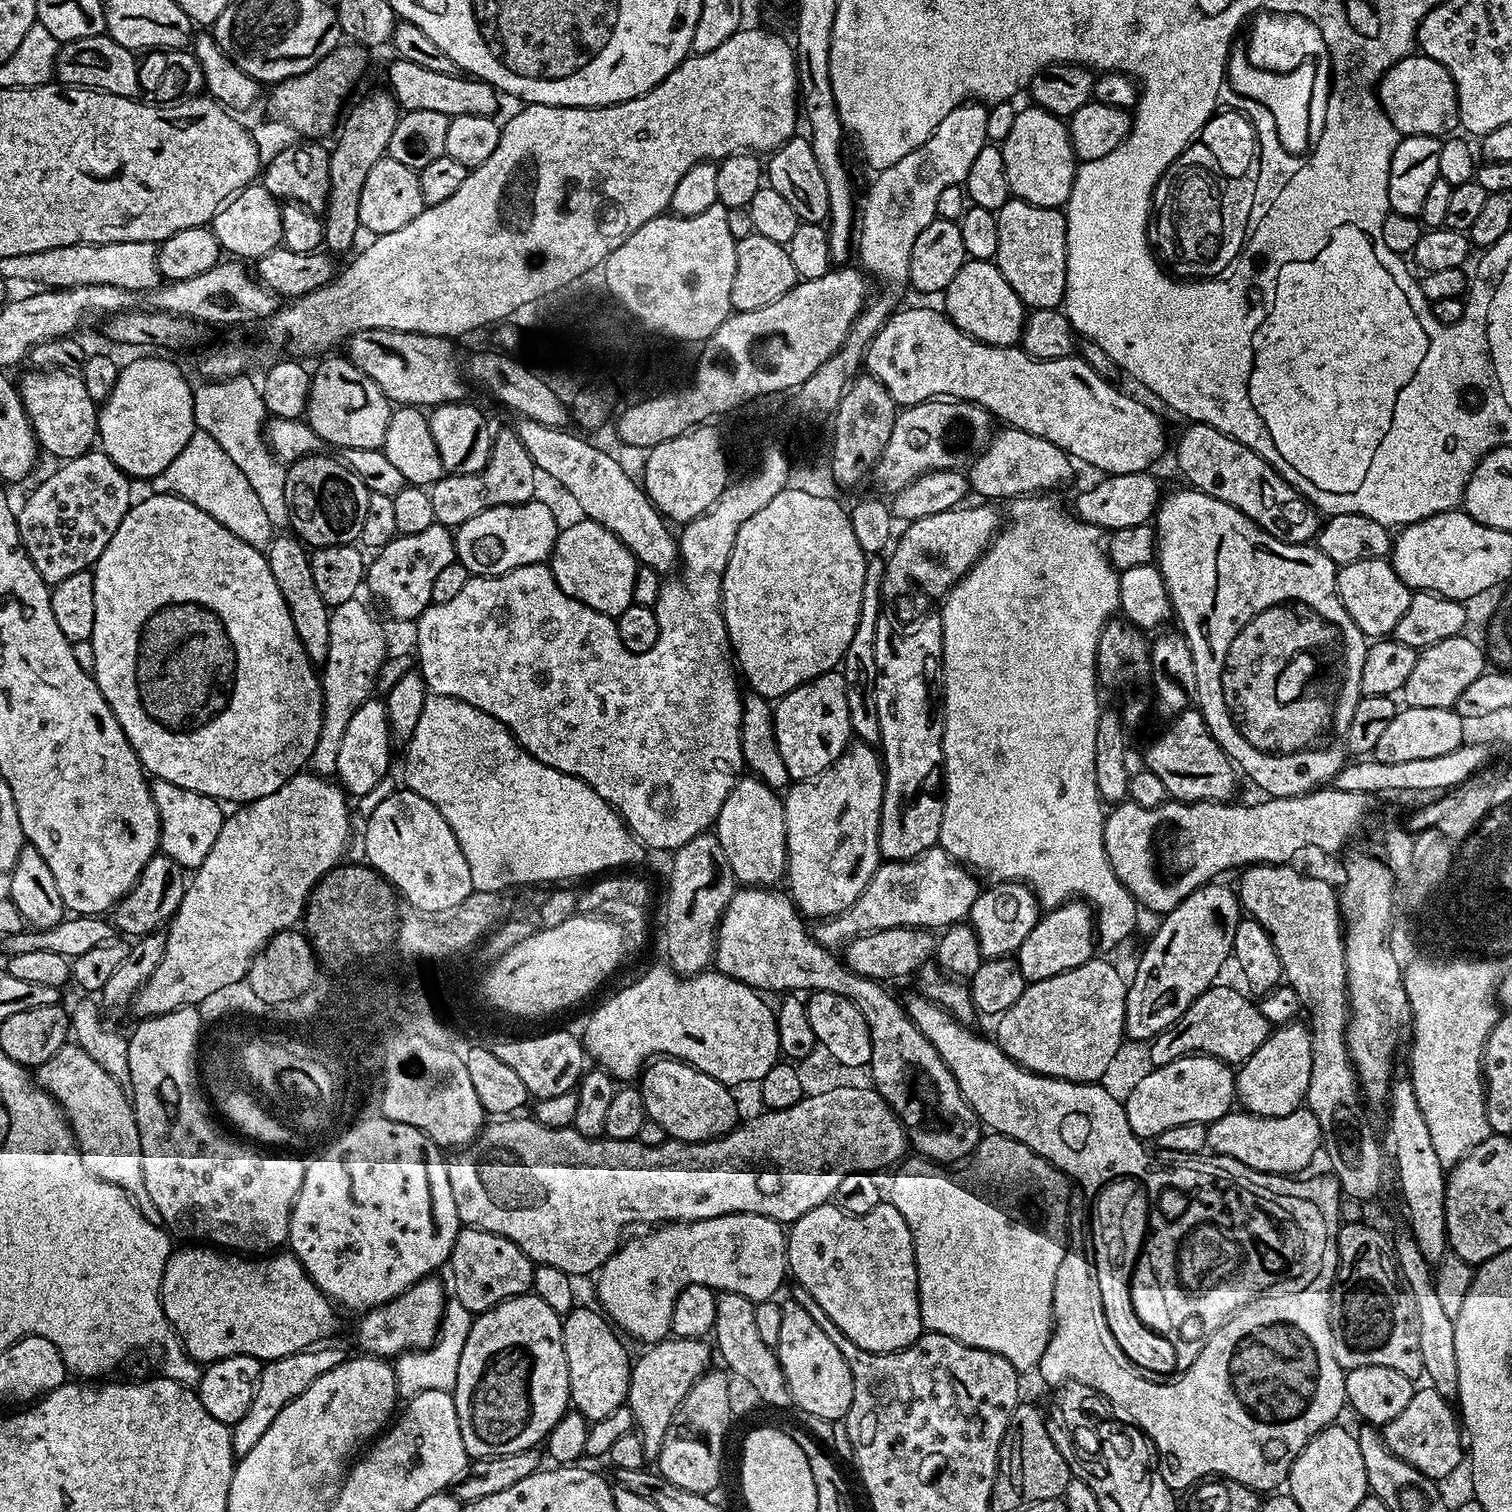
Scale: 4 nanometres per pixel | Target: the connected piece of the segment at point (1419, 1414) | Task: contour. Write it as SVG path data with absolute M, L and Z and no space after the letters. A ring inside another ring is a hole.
M1431 1386L1417 1387L1413 1391L1410 1403L1394 1422L1383 1425L1384 1445L1398 1458L1410 1462L1422 1474L1437 1482L1444 1479L1466 1460L1466 1440L1462 1435L1462 1424L1457 1413L1450 1405L1449 1397L1438 1394Z

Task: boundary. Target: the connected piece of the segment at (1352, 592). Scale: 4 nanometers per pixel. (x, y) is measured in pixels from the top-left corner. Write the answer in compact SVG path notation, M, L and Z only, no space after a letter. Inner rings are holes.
M1387 559L1363 560L1341 564L1336 570L1336 589L1342 606L1346 606L1346 614L1354 618L1354 626L1362 630L1369 638L1388 638L1392 636L1394 626L1406 614L1406 606L1410 606L1413 589L1398 578L1391 563Z

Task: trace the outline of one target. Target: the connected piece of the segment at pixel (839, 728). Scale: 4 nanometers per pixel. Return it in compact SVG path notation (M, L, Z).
M833 670L822 674L779 697L774 704L774 719L778 754L782 754L782 762L786 762L786 770L793 781L808 780L822 770L826 770L844 753L844 749L848 747L854 736L850 722L850 706L846 702L846 682L843 671Z

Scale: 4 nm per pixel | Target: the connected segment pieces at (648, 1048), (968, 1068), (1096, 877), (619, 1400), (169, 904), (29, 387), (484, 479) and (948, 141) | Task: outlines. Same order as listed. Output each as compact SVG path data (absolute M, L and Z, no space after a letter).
M667 966L652 968L645 976L637 978L633 984L616 992L592 1017L582 1031L582 1043L587 1055L592 1056L597 1065L609 1072L613 1081L632 1082L644 1071L653 1058L681 1060L702 1074L710 1074L718 1082L729 1086L736 1084L755 1085L781 1059L778 1042L778 1026L773 1005L767 1004L765 997L749 984L723 976L715 970L697 972L695 976L683 977Z
M923 994L915 995L906 1000L908 1016L938 1050L954 1082L958 1082L958 1090L985 1129L1022 1142L1080 1188L1100 1180L1100 1160L1108 1160L1104 1144L1142 1142L1130 1130L1123 1099L1107 1092L1103 1083L1070 1082L1026 1070L1008 1057L995 1039L971 1032L969 1025L961 1024L941 1004L927 1000Z
M1033 494L1029 497L1017 496L1015 500L1007 505L1008 516L1012 519L1012 524L1005 523L1000 531L992 537L988 548L975 560L972 568L962 579L956 581L956 585L949 590L947 596L942 601L942 615L944 618L944 762L942 771L944 773L944 813L942 814L942 826L940 827L939 847L945 848L954 859L969 869L977 873L985 872L992 876L993 881L1019 880L1022 884L1027 884L1036 893L1036 898L1040 902L1041 909L1047 910L1057 908L1060 904L1069 903L1077 898L1087 902L1094 909L1094 928L1098 933L1098 944L1104 948L1116 948L1132 931L1136 928L1136 912L1138 905L1136 899L1122 886L1120 879L1114 874L1110 866L1110 858L1106 854L1104 845L1104 818L1106 815L1105 805L1100 799L1100 792L1096 789L1096 771L1094 770L1094 738L1098 730L1098 718L1102 711L1100 700L1096 697L1098 693L1098 681L1096 679L1096 651L1098 650L1098 638L1102 634L1104 625L1109 619L1117 615L1120 607L1120 572L1114 567L1112 561L1108 559L1107 551L1102 547L1102 532L1095 524L1088 524L1085 520L1080 520L1071 511L1064 512L1064 508L1055 500L1052 494Z
M577 1306L562 1320L562 1342L570 1378L570 1404L589 1422L606 1418L614 1414L614 1410L625 1407L633 1365L630 1356L628 1360L623 1342L619 1340L621 1337L617 1329L603 1311L592 1308Z
M163 854L152 856L132 889L112 909L110 923L113 929L128 938L148 936L163 929L175 916L184 897L185 887L186 870L182 865Z
M32 370L24 376L24 381L19 381L18 393L24 403L28 420L32 424L32 432L36 436L36 443L52 456L57 456L57 461L73 460L82 454L93 451L98 440L98 404L97 401L86 394L83 379L72 370Z
M515 430L497 431L492 442L490 458L486 466L478 470L478 474L445 474L431 485L430 503L434 506L436 523L455 530L462 522L474 518L474 514L482 514L482 510L507 504L525 504L527 500L533 499L536 467L526 446L522 446L522 438L518 438Z
M983 103L959 104L954 110L950 110L950 114L946 114L946 118L942 118L934 134L926 138L922 146L910 150L910 154L894 162L894 166L875 173L876 181L869 188L865 202L863 199L862 215L858 220L858 264L873 281L889 280L892 284L902 286L908 284L910 254L914 250L914 242L918 242L918 234L922 234L922 230L926 230L926 226L930 226L930 222L937 219L936 207L942 190L946 190L946 186L963 185L966 174L970 174L970 165L974 158L978 158L978 150L982 150L985 144L989 143L986 134L987 117L988 108Z

